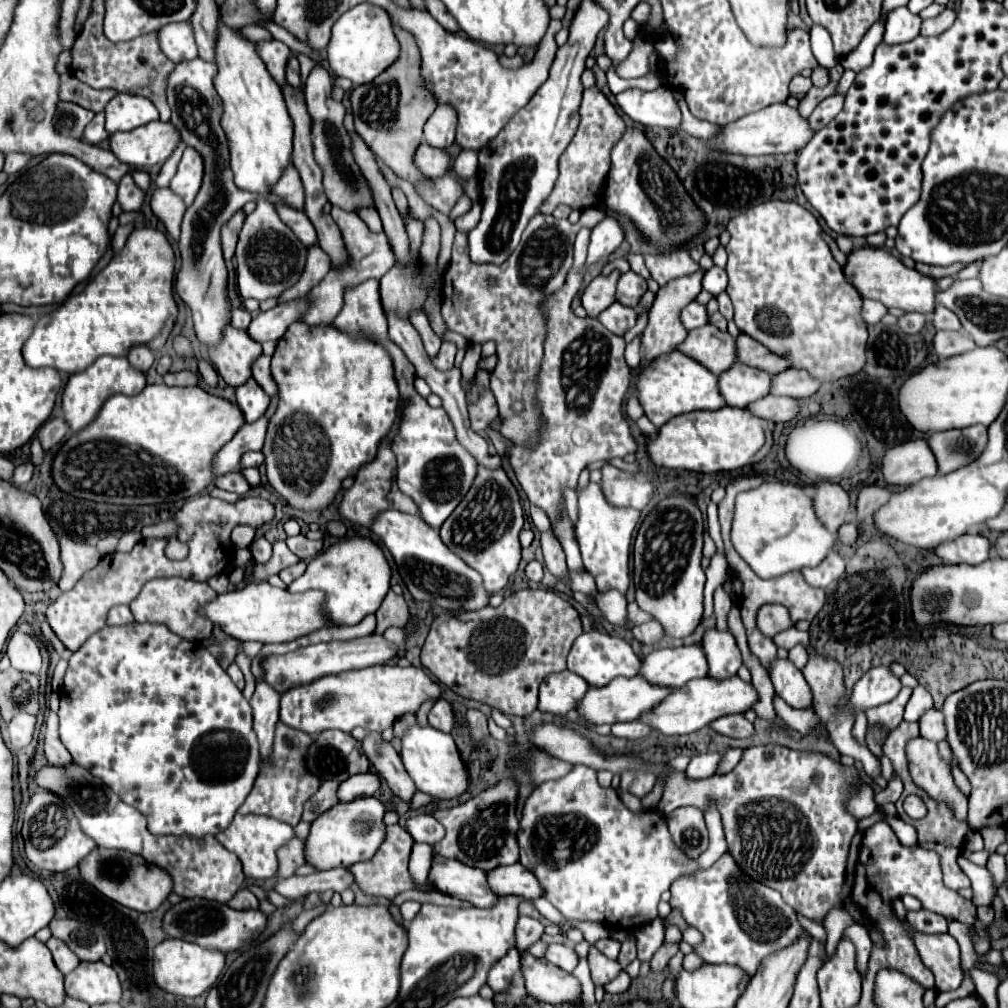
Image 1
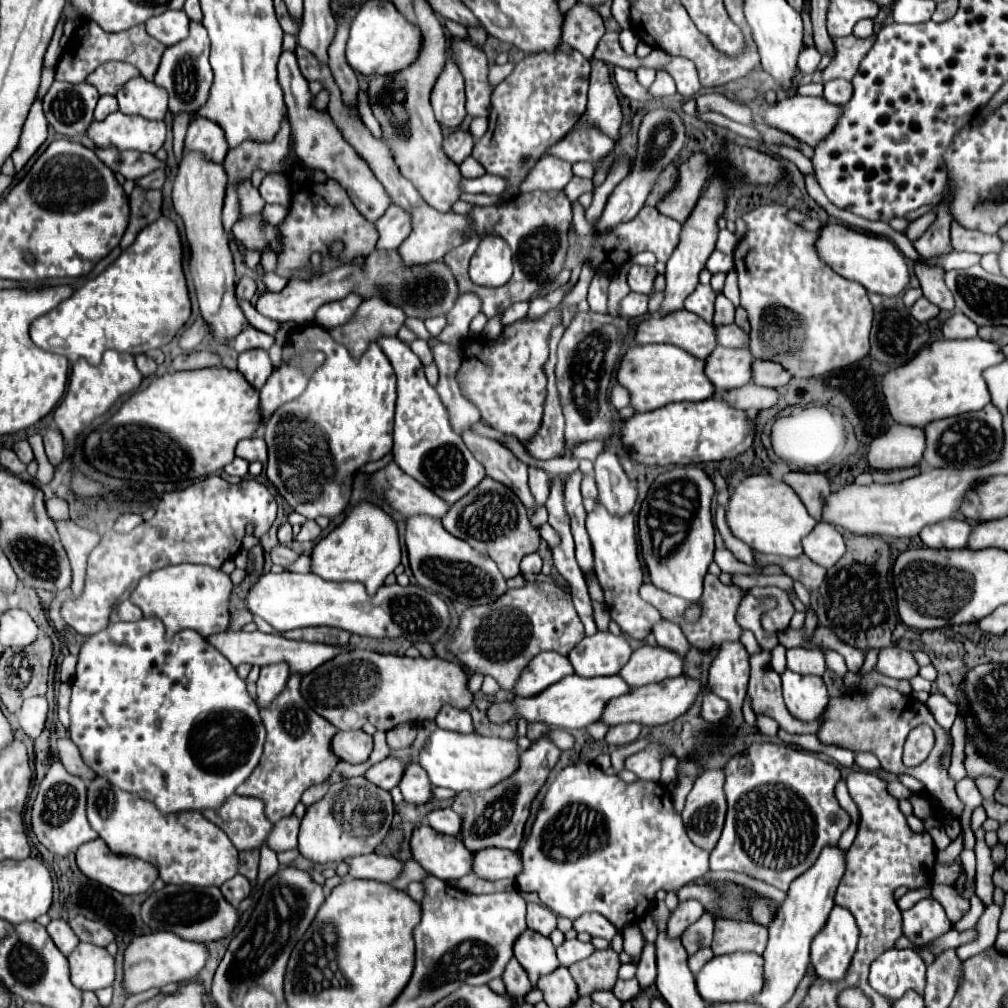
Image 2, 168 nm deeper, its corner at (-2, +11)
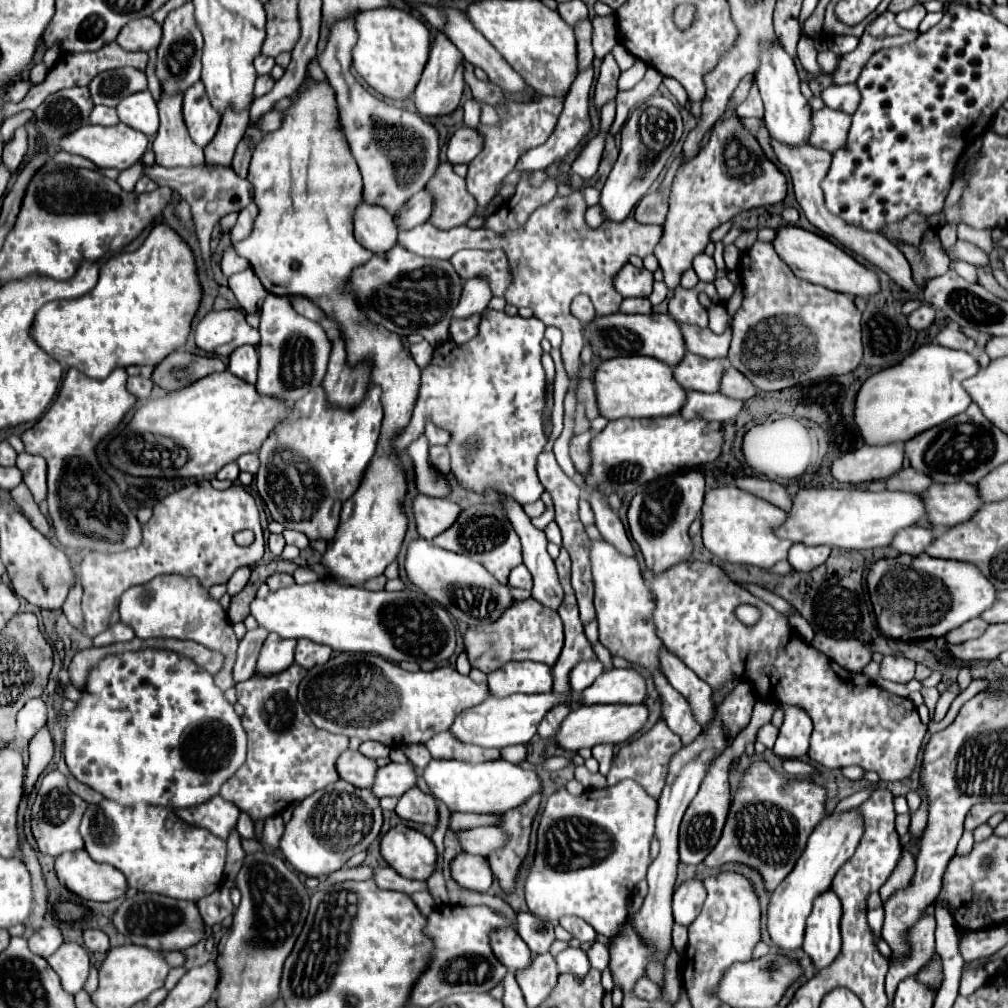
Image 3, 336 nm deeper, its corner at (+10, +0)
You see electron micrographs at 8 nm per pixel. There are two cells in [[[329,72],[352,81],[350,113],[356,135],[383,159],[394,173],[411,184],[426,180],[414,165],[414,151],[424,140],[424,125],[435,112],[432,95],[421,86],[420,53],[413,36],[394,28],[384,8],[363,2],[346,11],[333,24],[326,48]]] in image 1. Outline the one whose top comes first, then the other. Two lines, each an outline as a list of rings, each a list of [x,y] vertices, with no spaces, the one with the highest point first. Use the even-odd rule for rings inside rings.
[[[363,2],[346,11],[333,24],[326,50],[331,75],[345,77],[352,81],[353,86],[359,86],[373,81],[388,65],[393,64],[400,53],[400,45],[384,8]]]
[[[394,28],[400,45],[397,60],[388,65],[373,81],[354,86],[349,96],[350,113],[354,119],[356,135],[361,136],[368,149],[383,159],[394,173],[411,184],[426,180],[414,165],[414,151],[424,140],[424,125],[435,112],[432,95],[421,86],[420,53],[413,36],[401,28]]]

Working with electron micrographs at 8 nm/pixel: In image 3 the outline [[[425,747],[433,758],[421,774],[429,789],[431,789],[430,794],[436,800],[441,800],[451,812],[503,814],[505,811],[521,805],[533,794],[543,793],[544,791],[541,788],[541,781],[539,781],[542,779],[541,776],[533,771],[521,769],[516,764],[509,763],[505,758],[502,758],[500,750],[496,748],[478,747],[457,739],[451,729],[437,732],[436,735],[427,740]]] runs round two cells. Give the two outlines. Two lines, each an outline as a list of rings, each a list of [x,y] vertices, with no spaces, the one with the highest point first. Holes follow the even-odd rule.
[[[451,729],[437,732],[436,735],[427,740],[425,747],[436,759],[457,759],[475,763],[502,758],[500,750],[467,744],[457,739]]]
[[[432,758],[422,770],[423,779],[430,794],[441,800],[451,812],[503,814],[514,809],[535,793],[543,793],[541,776],[533,771],[521,769],[505,758],[470,763],[457,759]]]

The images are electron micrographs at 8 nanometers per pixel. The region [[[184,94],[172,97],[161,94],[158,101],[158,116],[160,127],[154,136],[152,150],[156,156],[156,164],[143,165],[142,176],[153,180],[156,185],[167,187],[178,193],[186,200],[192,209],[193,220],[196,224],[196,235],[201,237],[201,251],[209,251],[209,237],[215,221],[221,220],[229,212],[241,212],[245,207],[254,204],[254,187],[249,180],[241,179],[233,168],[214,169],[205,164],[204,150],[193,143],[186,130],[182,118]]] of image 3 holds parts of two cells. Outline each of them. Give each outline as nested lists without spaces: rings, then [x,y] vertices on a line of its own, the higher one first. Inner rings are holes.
[[[161,94],[158,101],[160,127],[154,136],[152,150],[156,165],[166,168],[204,166],[204,150],[193,143],[182,118],[184,94],[172,97]]]
[[[143,165],[142,176],[153,180],[156,185],[167,187],[178,193],[181,199],[186,200],[192,209],[193,220],[196,224],[196,235],[201,237],[201,251],[209,251],[209,237],[215,221],[221,220],[229,212],[241,212],[245,207],[254,204],[254,187],[249,180],[241,179],[233,168],[214,169],[210,165],[191,168],[166,168],[161,165]]]

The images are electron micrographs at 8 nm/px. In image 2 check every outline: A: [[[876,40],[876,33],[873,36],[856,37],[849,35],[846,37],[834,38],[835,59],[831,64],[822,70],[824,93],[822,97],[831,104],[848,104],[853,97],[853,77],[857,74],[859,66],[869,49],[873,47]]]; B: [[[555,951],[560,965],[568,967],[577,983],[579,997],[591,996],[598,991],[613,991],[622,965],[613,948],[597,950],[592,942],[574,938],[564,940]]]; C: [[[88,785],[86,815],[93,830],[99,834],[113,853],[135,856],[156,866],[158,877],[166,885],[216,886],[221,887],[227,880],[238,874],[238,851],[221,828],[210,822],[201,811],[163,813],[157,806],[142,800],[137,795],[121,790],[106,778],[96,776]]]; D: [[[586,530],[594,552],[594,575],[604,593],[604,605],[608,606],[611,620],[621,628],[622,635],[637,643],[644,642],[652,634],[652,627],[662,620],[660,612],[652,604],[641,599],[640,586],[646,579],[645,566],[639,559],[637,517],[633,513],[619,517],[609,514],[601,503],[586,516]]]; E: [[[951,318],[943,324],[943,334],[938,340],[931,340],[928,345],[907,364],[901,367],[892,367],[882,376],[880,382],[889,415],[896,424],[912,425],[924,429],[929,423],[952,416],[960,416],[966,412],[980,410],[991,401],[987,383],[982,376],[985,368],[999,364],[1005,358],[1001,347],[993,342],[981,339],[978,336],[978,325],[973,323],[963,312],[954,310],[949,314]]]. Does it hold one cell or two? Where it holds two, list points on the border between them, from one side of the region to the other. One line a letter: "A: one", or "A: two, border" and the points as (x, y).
A: two, border (851, 81), (834, 78), (823, 82)
B: two, border (596, 949), (588, 956), (567, 966)
C: one
D: one
E: two, border (977, 336), (953, 339), (940, 337)

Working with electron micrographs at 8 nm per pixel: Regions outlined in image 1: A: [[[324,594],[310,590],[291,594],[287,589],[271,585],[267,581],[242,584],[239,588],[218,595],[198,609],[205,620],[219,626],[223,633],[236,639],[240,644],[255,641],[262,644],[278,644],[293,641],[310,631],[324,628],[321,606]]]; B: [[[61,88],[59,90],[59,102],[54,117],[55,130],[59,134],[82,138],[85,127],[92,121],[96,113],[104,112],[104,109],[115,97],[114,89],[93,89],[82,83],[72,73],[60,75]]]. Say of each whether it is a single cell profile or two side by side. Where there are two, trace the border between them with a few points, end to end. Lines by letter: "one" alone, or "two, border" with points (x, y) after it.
A: one
B: two, border (62, 101), (74, 102), (89, 108), (95, 113)

